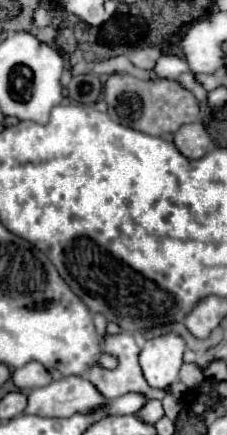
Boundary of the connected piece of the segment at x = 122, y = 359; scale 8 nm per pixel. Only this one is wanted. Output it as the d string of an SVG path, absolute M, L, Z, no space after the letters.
M116 334L104 338L106 352L114 354L118 358L118 366L114 370L102 370L94 366L94 370L88 372L88 380L96 386L96 390L106 398L118 398L128 392L134 392L146 396L148 399L162 400L162 396L172 394L170 390L152 390L142 374L142 368L138 364L140 346L134 342L132 334Z

